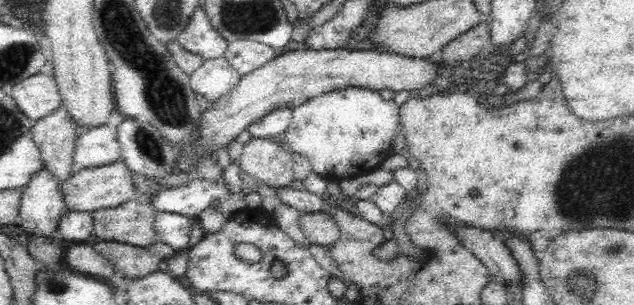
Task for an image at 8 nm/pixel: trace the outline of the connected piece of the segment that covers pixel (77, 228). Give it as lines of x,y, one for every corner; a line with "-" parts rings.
65,209
60,214
57,228
64,240
75,243
89,242
93,236
92,212

